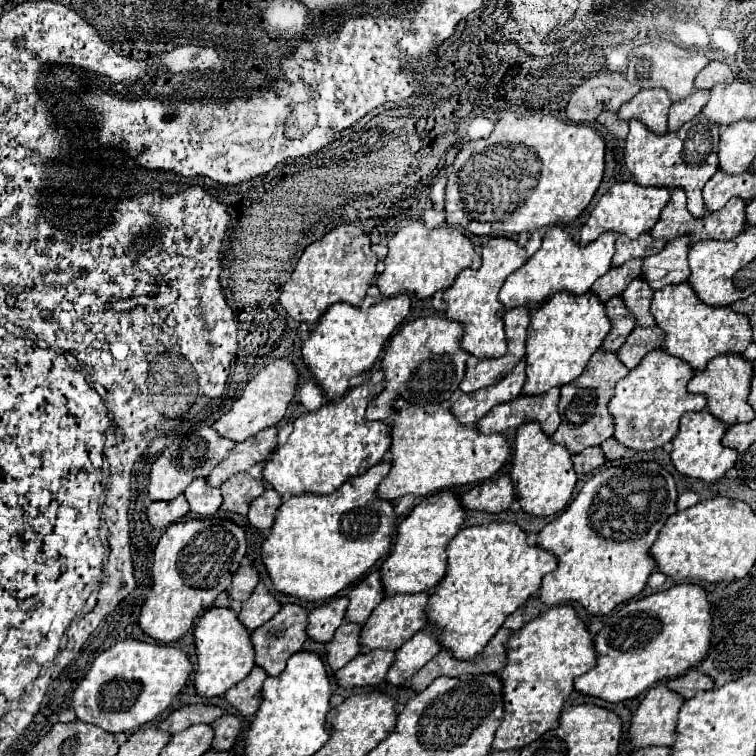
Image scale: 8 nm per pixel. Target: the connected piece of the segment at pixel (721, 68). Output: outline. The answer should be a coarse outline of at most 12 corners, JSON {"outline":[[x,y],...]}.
{"outline":[[714,60],[696,76],[694,86],[710,90],[734,80],[732,68]]}

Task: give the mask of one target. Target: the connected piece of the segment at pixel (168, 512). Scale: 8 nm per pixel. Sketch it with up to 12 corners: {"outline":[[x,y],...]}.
{"outline":[[184,496],[152,502],[146,510],[154,528],[166,528],[188,514]]}

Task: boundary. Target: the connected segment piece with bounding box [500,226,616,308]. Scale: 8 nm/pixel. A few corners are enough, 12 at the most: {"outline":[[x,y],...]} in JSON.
{"outline":[[550,226],[512,272],[506,308],[584,294],[608,272],[616,234],[582,246]]}

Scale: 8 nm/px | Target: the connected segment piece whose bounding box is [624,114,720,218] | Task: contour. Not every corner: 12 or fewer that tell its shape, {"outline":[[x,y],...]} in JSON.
{"outline":[[704,114],[676,132],[630,122],[624,162],[640,186],[702,188],[718,170],[720,128]]}

